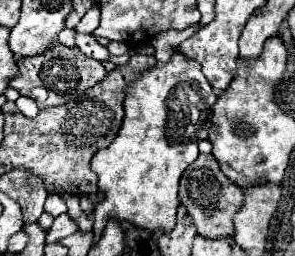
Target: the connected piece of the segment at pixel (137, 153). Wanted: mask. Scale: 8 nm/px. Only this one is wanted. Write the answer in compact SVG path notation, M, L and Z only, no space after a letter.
M174 52L168 62L156 62L150 70L138 74L138 78L124 88L124 122L114 138L114 142L98 150L92 160L92 170L98 174L98 190L104 194L104 200L94 208L94 240L102 236L102 230L110 218L118 222L130 222L134 226L142 226L150 232L172 230L176 224L176 208L178 208L178 180L182 172L198 158L198 142L208 138L210 112L216 102L216 94L210 88L206 76L200 70L196 60L182 58L182 52Z

